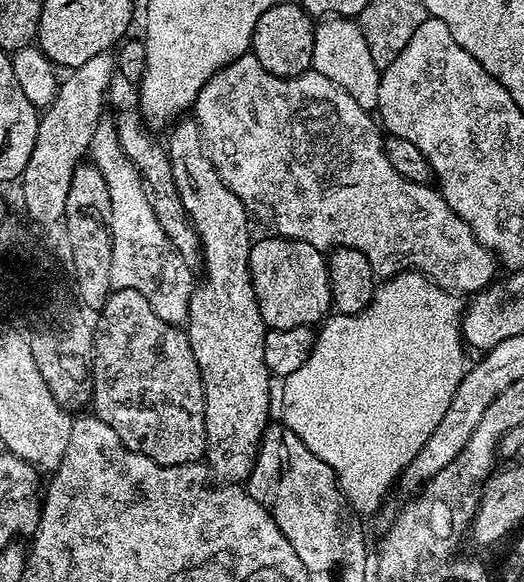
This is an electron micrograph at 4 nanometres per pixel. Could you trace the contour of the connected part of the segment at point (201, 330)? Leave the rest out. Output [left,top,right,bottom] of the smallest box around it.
[166,118,274,485]

